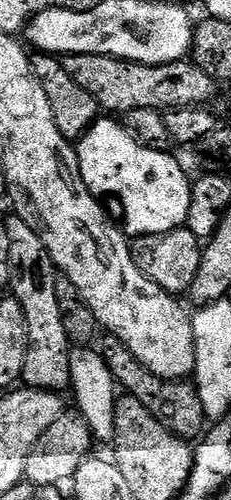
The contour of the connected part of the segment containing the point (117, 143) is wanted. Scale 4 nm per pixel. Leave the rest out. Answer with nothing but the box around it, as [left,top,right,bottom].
[78,117,192,237]

